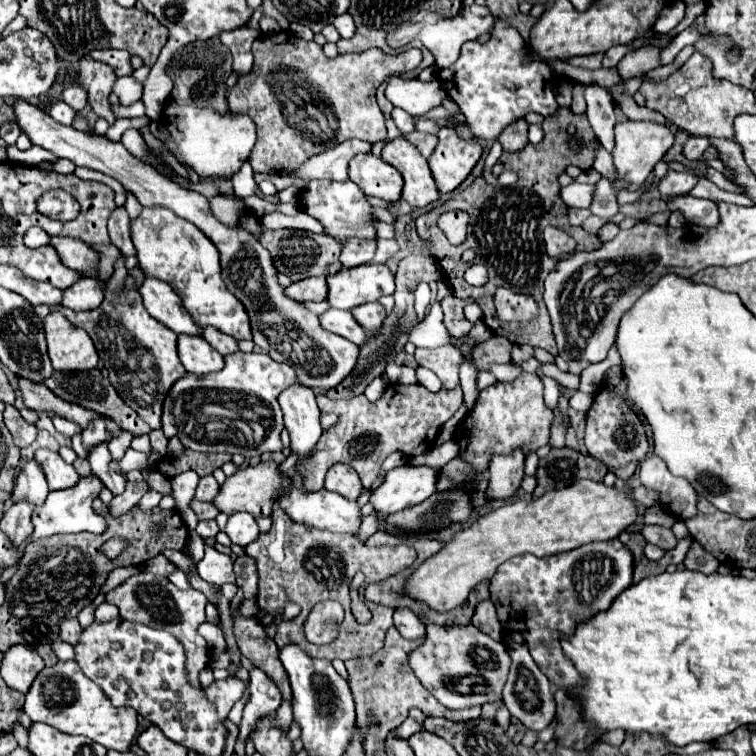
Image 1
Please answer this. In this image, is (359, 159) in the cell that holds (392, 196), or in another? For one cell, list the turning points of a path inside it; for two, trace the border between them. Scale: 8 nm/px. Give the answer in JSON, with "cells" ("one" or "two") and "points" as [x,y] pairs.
{"cells":"one","points":[[376,191]]}

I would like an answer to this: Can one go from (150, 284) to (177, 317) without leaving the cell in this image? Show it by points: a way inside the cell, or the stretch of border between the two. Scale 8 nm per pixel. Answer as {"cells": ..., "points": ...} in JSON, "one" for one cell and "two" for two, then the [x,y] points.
{"cells":"one","points":[[162,293]]}

